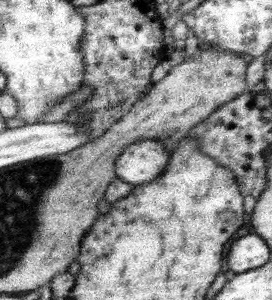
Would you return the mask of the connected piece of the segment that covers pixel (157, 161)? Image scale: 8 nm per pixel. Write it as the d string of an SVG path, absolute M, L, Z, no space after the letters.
M147 138L123 149L117 158L115 173L117 178L134 188L156 181L166 171L170 158L169 148Z

